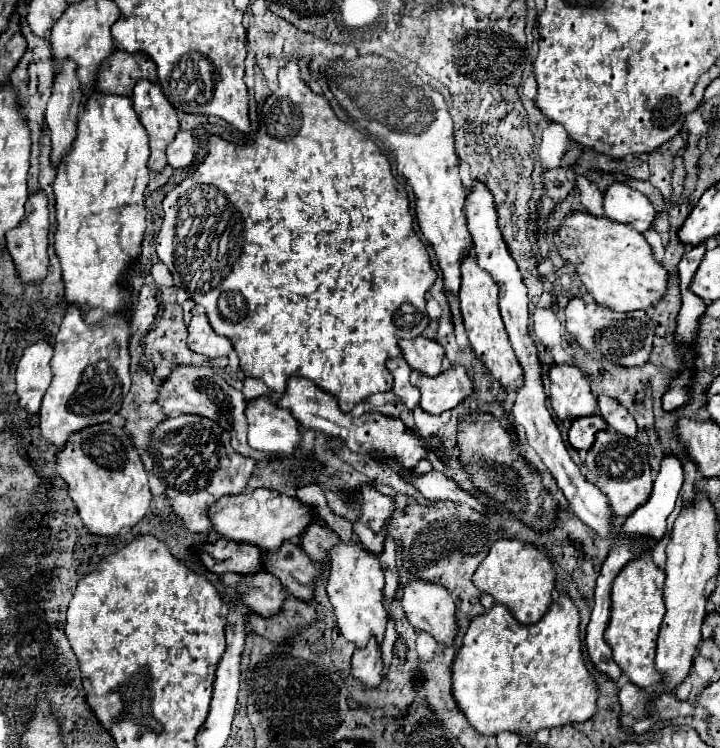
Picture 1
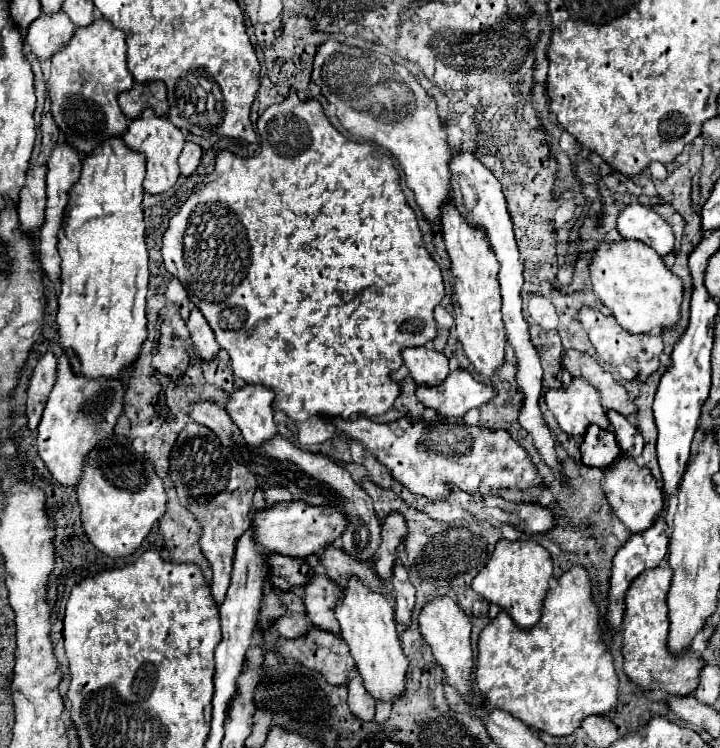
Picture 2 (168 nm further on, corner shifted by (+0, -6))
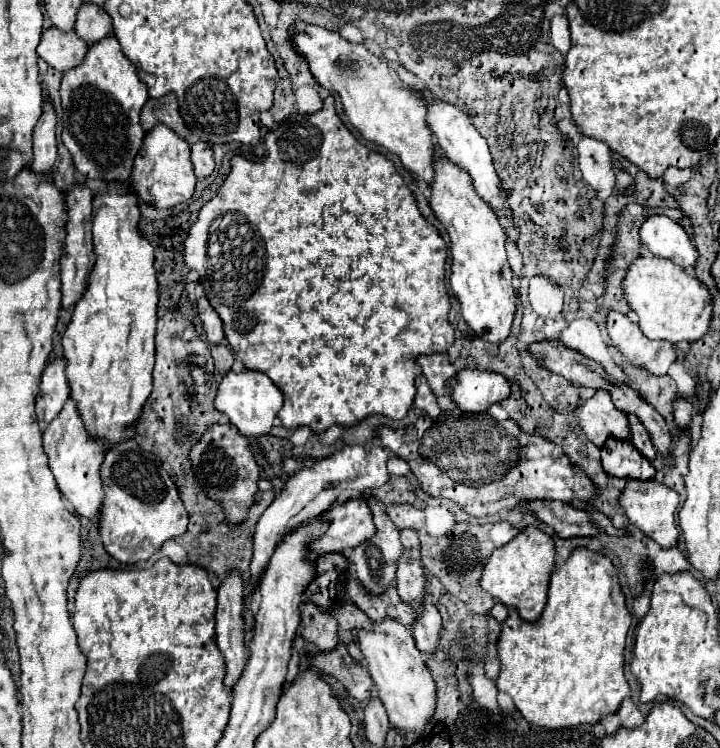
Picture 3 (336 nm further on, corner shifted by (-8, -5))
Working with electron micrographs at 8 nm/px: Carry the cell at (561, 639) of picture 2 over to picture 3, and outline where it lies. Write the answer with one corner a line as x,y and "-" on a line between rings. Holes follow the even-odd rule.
577,547
571,551
565,563
555,565
547,607
537,621
527,623
515,609
509,611
509,619
503,623
503,631
497,643
501,659
497,689
511,695
515,707
529,723
547,729
595,725
601,717
613,715
624,698
629,697
629,683
623,673
623,649
629,625
631,613
625,603
617,567
609,557
587,547

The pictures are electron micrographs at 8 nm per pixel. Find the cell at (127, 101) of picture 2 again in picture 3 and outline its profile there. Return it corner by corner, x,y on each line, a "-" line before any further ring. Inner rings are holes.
173,93
161,97
161,99
149,99
149,103
141,111
141,125
145,131
151,131
157,123
171,127
179,137
189,139
191,131
185,127
179,107
177,107
177,97

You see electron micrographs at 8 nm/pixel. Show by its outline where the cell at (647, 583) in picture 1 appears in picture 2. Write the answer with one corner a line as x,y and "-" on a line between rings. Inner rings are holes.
657,566
639,574
627,594
625,594
625,614
623,614
623,658
625,658
625,674
631,682
635,682
643,690
661,688
675,696
691,694
697,688
699,668
703,666
699,658
691,656
669,656
667,652
667,590
671,584
671,568

